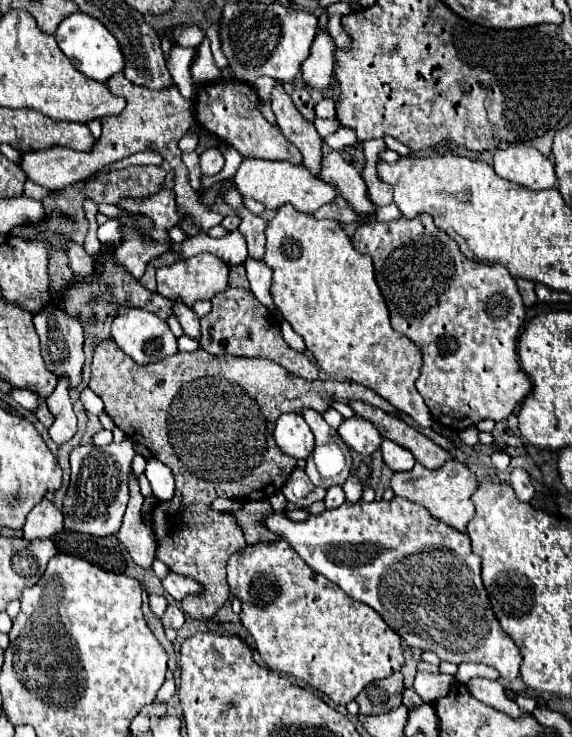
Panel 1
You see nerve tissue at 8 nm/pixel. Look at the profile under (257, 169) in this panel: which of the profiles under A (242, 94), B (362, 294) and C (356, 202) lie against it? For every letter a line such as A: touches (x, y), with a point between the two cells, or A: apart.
A: touches (273, 160)
B: touches (295, 208)
C: touches (331, 184)

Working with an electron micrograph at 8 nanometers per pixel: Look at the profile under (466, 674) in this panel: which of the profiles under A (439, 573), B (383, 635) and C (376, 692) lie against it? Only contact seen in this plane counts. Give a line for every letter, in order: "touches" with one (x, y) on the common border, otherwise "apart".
A: touches (482, 663)
B: apart
C: apart

